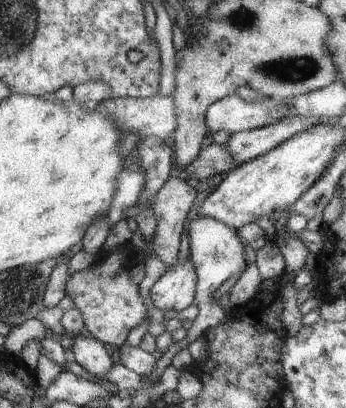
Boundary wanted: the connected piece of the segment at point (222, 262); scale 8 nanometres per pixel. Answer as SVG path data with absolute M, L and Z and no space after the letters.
M197 215L196 218L187 222L188 238L190 245L189 260L192 261L197 274L197 285L195 292L195 303L198 305L198 316L193 320L193 323L187 329L186 339L180 341L169 341L169 348L156 361L156 368L148 374L142 375L140 386L138 390L151 388L154 380L159 379L164 373L167 366L169 366L174 356L187 347L188 342L194 341L198 336L206 334L207 330L216 326L216 322L208 322L208 296L215 294L219 286L222 286L230 276L236 273L242 274L246 268L246 255L244 253L244 241L240 238L236 230L222 221L207 217L204 215Z

